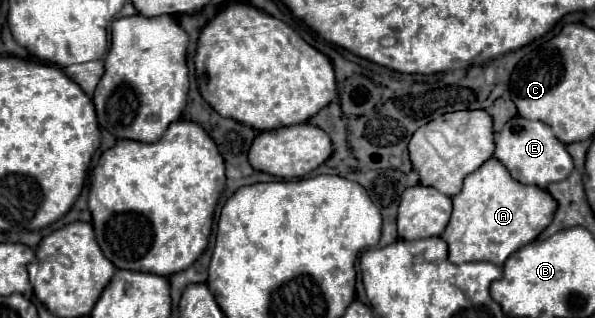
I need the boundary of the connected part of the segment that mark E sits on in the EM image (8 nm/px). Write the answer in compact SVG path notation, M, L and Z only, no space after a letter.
M519 115L507 121L501 133L495 137L495 157L509 169L513 179L539 187L561 181L573 171L573 159L567 153L565 143L553 135L551 127L543 121L529 121Z

